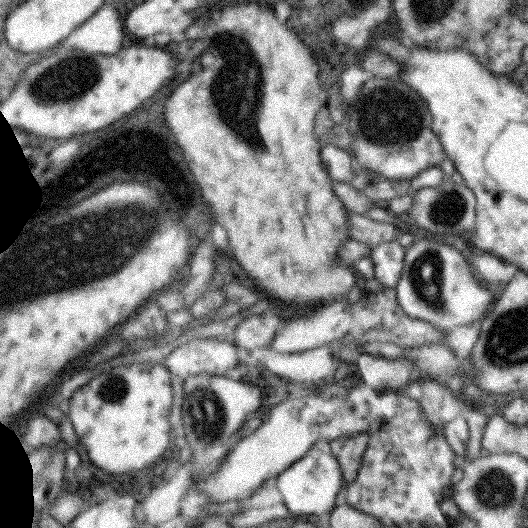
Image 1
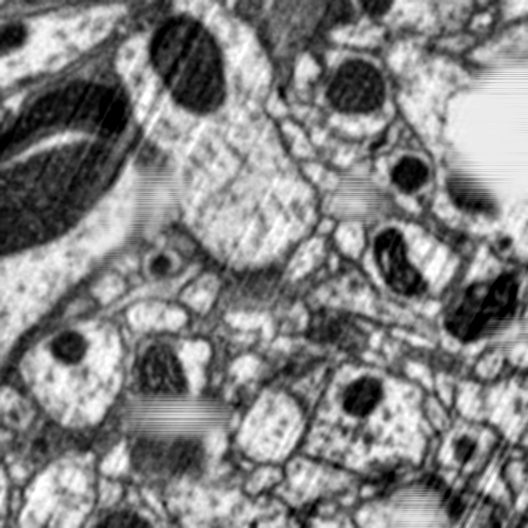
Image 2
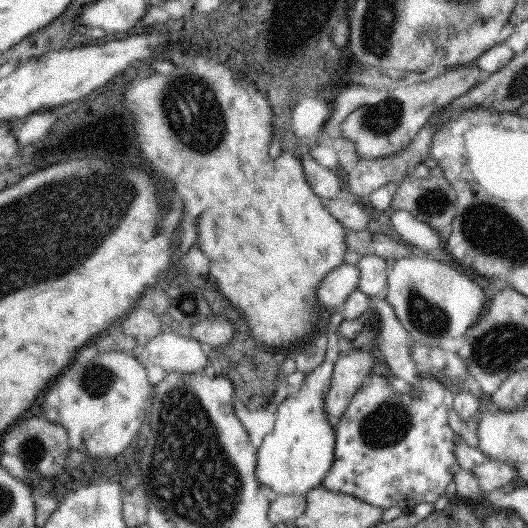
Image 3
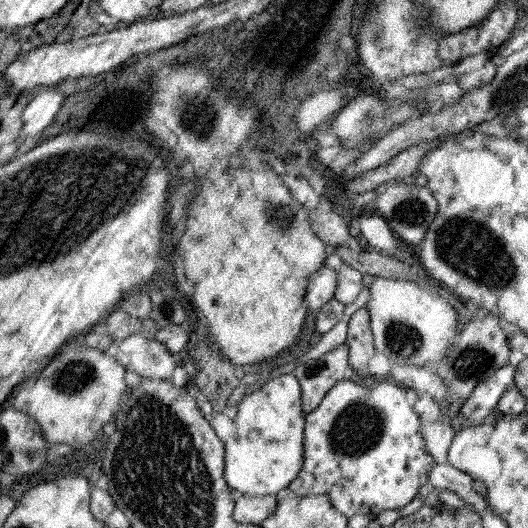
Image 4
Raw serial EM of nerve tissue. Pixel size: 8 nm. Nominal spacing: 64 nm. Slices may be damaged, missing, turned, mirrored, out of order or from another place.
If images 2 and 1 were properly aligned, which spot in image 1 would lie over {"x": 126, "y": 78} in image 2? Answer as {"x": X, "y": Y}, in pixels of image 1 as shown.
{"x": 190, "y": 124}

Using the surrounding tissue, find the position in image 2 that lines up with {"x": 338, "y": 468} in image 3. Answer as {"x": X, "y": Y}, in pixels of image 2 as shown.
{"x": 321, "y": 436}

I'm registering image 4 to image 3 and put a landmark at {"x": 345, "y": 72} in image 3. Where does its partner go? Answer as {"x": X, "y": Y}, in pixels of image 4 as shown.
{"x": 342, "y": 70}

